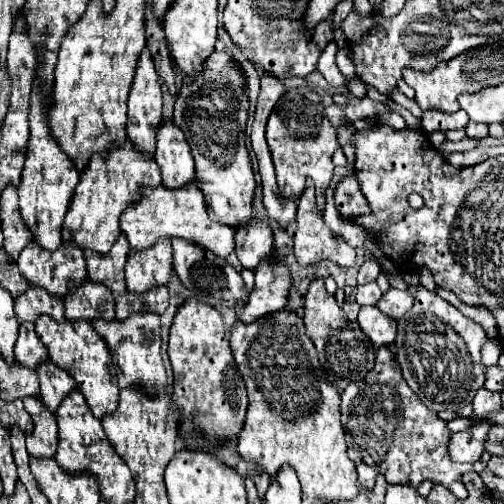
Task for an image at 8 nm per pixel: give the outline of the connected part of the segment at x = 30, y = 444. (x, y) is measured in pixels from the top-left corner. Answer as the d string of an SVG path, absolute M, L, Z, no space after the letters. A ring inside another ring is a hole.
M24 398L24 408L30 412L34 430L26 436L26 448L30 456L52 458L56 454L58 436L56 436L56 418L40 398Z

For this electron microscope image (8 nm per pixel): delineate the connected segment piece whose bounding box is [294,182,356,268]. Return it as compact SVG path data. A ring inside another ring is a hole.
M306 182L306 190L302 192L302 196L298 198L298 216L296 216L296 232L294 232L294 254L300 266L312 266L320 260L332 260L340 266L354 266L356 260L356 250L340 236L334 236L328 226L324 224L324 216L322 210L316 204L316 196L314 196L314 186L310 186L310 182Z

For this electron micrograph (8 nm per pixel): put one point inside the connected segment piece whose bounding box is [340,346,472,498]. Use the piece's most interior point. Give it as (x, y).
(388, 431)

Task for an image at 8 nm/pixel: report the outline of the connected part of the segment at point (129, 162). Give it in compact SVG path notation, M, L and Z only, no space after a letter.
M126 138L126 142L106 154L94 154L86 168L80 172L80 182L74 190L70 210L66 212L62 226L62 240L68 246L90 248L106 254L120 234L118 218L122 210L138 198L140 186L158 186L162 182L158 164L154 158L138 152L138 148Z

